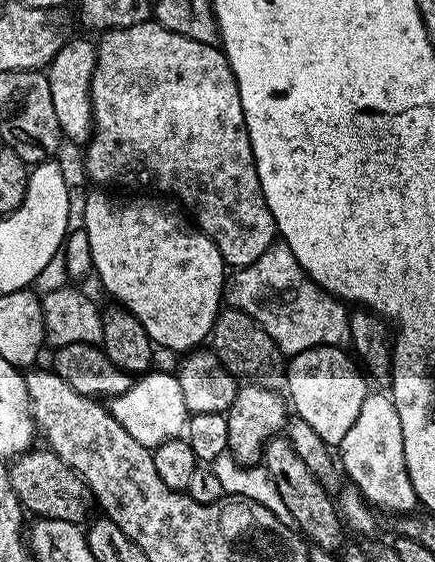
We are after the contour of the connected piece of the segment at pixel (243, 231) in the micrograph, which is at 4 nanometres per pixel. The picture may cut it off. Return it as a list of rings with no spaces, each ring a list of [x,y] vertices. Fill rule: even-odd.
[[[145,22],[125,28],[112,28],[103,33],[96,44],[96,65],[92,75],[92,122],[94,131],[91,140],[86,145],[88,153],[84,156],[84,168],[88,171],[89,178],[96,183],[93,185],[107,186],[109,189],[144,188],[140,190],[151,190],[156,194],[169,192],[170,195],[177,196],[181,200],[179,203],[186,209],[187,215],[194,221],[197,229],[205,232],[214,242],[214,246],[218,246],[224,263],[229,269],[239,270],[250,266],[258,258],[262,258],[262,254],[266,254],[268,248],[272,247],[278,236],[276,223],[270,214],[270,206],[266,206],[266,198],[262,194],[258,182],[258,170],[246,130],[244,111],[238,94],[238,82],[234,78],[232,67],[228,65],[227,56],[216,44],[194,42],[155,22]]]

